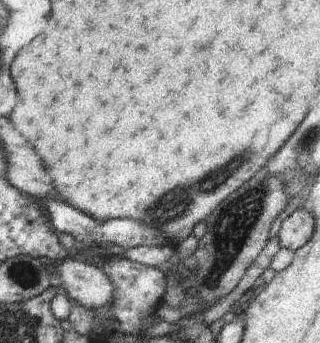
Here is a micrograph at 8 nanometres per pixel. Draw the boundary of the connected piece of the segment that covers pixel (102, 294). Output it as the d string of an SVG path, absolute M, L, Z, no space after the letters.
M68 257L53 263L52 269L59 274L62 287L73 303L93 309L112 302L113 286L95 265Z

